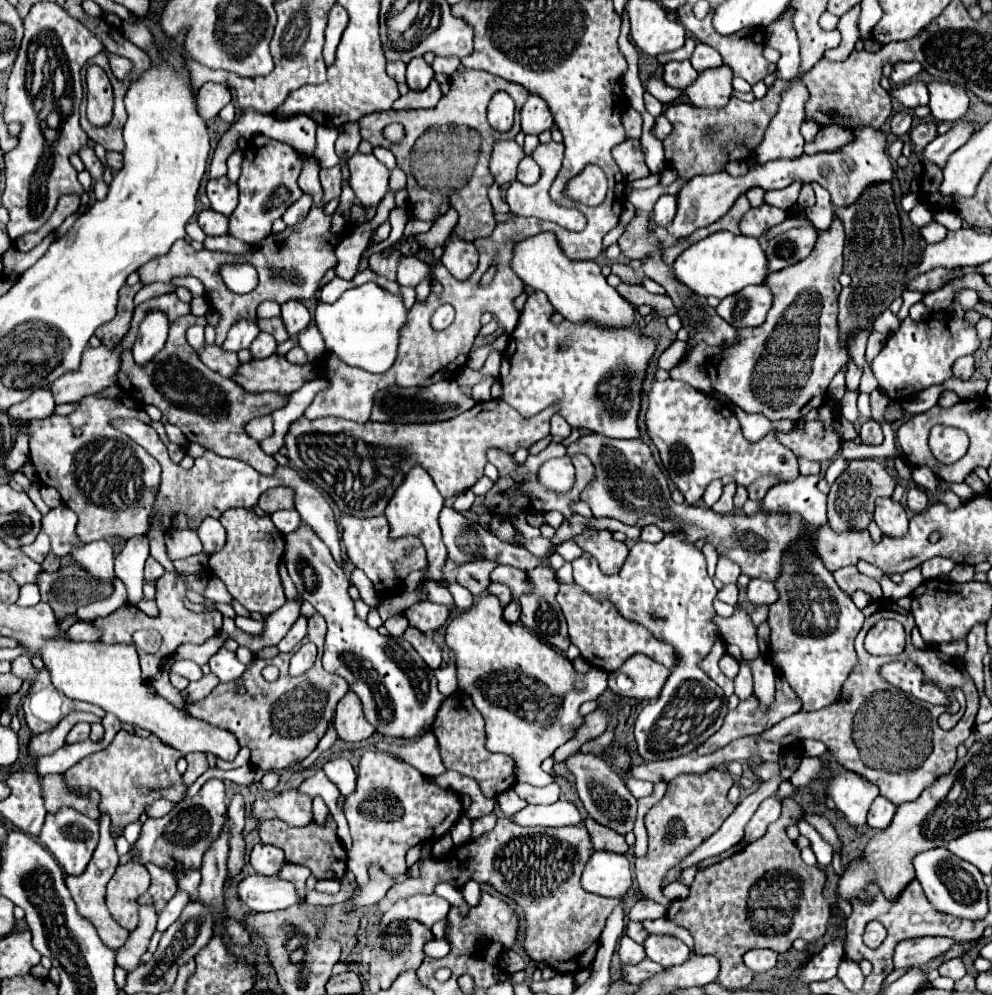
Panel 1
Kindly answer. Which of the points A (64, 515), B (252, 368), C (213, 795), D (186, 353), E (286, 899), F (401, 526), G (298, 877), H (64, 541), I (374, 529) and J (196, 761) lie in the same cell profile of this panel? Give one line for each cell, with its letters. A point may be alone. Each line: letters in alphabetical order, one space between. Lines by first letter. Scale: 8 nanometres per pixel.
A H
B
C
D
E
F
G
I
J

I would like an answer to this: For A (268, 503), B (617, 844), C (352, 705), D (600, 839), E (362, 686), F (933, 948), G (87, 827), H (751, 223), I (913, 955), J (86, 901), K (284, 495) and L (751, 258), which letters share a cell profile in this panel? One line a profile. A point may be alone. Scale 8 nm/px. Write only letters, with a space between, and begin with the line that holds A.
A K
B D
C
E
F I
G
H
J
L

